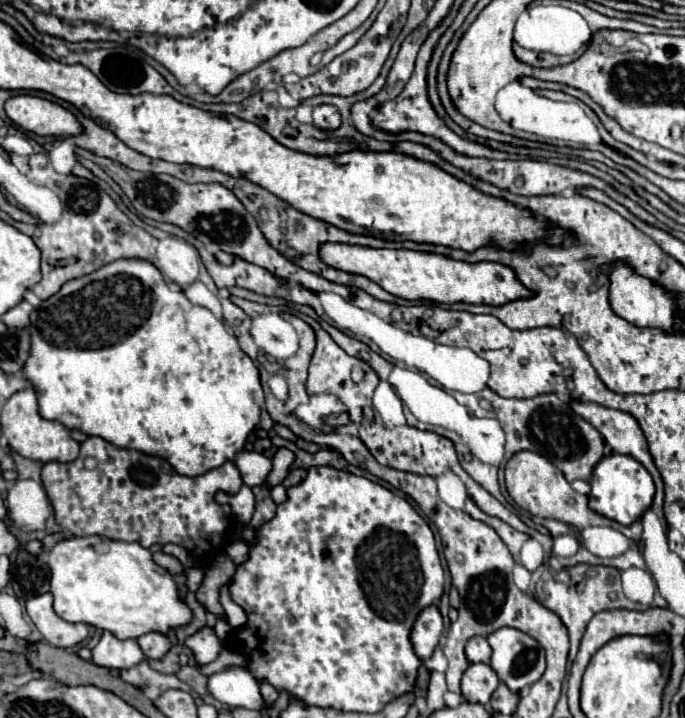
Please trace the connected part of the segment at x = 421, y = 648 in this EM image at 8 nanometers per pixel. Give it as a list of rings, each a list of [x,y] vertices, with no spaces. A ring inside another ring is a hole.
[[[432,604],[420,612],[410,636],[420,660],[426,660],[432,656],[434,648],[440,642],[440,636],[442,636],[442,616],[438,608]]]

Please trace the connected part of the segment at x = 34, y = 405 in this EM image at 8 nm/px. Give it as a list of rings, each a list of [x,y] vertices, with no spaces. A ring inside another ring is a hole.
[[[32,386],[16,392],[2,406],[2,432],[8,438],[8,446],[14,452],[18,452],[24,458],[38,460],[42,464],[52,462],[52,460],[72,462],[78,456],[78,450],[80,450],[80,444],[72,438],[70,430],[64,424],[54,422],[54,420],[46,420],[46,418],[40,416],[36,390]]]

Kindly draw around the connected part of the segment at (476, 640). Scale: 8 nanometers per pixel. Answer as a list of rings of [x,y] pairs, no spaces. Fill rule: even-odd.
[[[474,636],[474,638],[468,640],[468,644],[466,644],[468,662],[484,662],[484,664],[488,664],[490,662],[490,654],[492,654],[492,648],[488,646],[486,638]]]

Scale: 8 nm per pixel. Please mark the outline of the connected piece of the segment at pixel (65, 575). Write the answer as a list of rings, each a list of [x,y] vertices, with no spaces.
[[[104,536],[68,538],[58,542],[50,550],[50,592],[54,596],[54,610],[66,622],[86,622],[94,628],[112,632],[118,640],[140,638],[148,632],[168,634],[168,630],[178,630],[192,622],[192,610],[180,598],[178,584],[174,576],[152,560],[152,552],[142,548],[138,542],[108,540]]]

